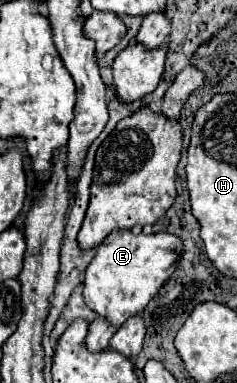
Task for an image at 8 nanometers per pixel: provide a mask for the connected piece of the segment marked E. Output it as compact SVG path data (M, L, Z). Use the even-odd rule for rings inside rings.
M115 229L113 233L105 237L105 241L97 247L93 261L89 263L85 271L85 281L83 281L85 305L99 315L89 325L89 333L85 339L85 345L91 353L109 349L109 339L115 335L115 331L129 317L145 309L145 305L153 299L153 295L157 295L161 285L173 273L175 263L179 261L179 253L181 253L181 239L169 233L133 235L127 229ZM161 273L163 273L163 279L161 279Z

